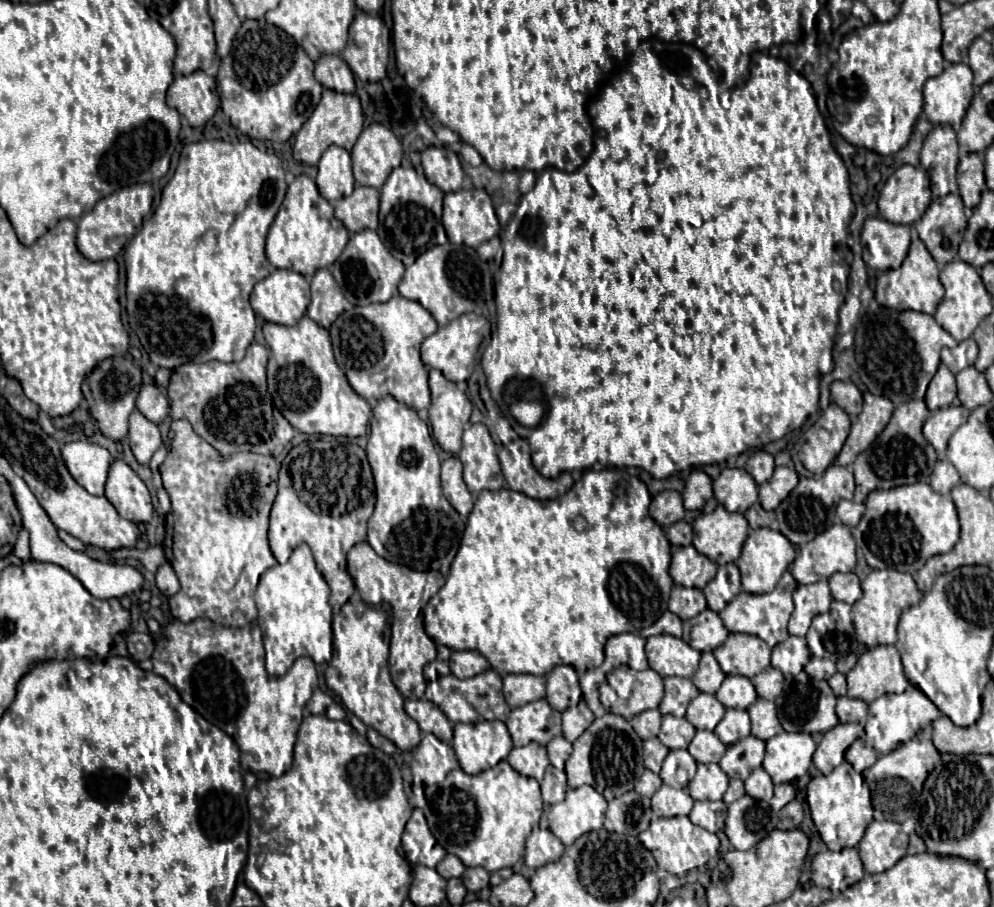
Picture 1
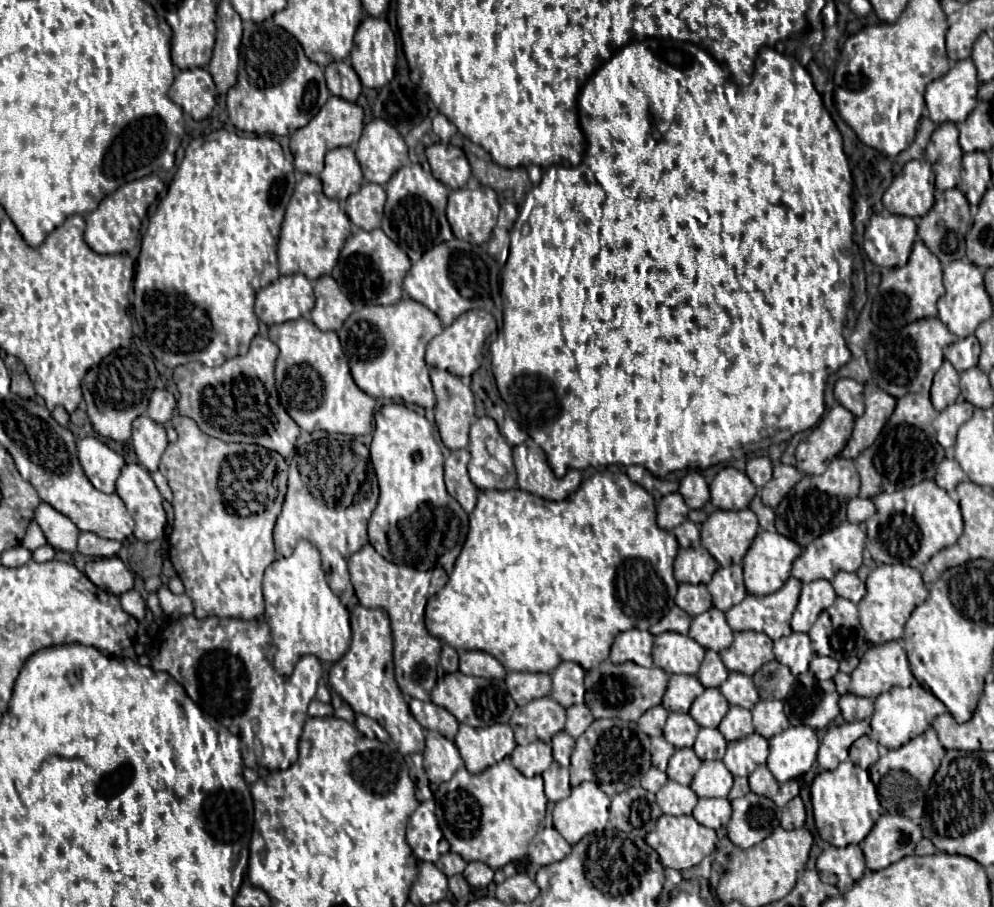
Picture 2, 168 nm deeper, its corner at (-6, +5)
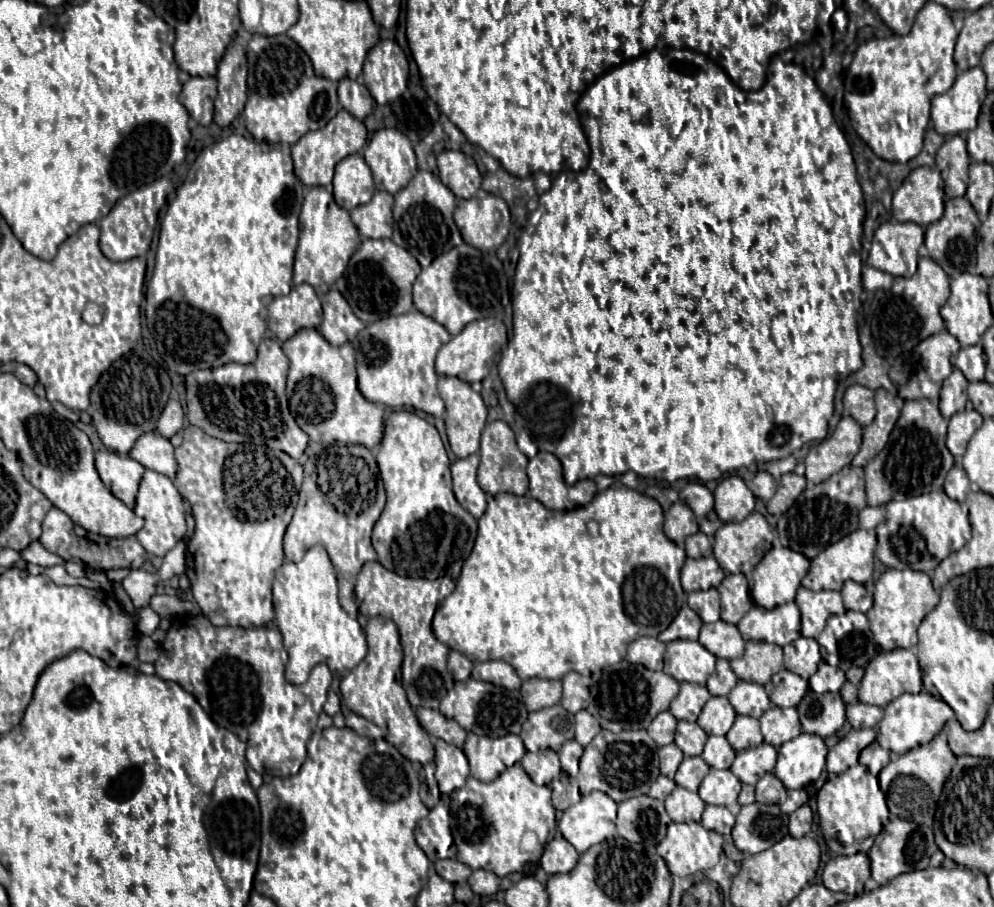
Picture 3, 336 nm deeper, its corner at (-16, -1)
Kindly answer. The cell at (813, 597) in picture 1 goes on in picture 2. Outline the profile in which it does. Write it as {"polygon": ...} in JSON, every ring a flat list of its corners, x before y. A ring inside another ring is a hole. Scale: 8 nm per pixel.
{"polygon":[[818,579,802,585,800,601,792,617,792,631,808,633,816,617,836,601,836,591,830,581]]}

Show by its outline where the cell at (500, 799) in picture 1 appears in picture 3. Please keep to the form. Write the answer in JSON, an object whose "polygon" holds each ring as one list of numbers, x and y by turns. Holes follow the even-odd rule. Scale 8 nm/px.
{"polygon":[[520,763,508,767,492,783,482,783,474,777,468,777,466,785,452,793,450,805,450,827,458,847,458,861,474,871,494,871,498,877,520,873,528,863,538,861,550,829,557,826,556,810,552,807,550,795,552,791,548,787,538,787,532,783],[526,833,534,833,538,837,538,849,534,853,528,853,522,847]]}

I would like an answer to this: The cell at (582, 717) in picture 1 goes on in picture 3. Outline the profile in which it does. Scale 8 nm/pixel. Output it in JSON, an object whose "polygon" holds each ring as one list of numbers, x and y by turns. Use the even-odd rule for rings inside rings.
{"polygon":[[578,711,576,713,576,741,580,741,582,747,586,747,598,733,600,733,598,721,588,713,588,711]]}

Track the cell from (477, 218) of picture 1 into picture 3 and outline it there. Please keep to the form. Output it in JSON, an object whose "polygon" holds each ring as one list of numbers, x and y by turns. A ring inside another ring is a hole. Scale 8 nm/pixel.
{"polygon":[[496,195,458,201,454,221,462,239,468,245,484,251,500,247,506,241,512,225,506,201]]}

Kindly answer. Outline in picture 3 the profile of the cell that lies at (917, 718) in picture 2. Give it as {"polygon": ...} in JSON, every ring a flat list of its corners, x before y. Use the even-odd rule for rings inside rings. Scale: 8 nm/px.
{"polygon":[[920,691,918,695,906,693,906,695,900,695,898,699,894,699,884,709,884,719,878,725,878,737,874,741,878,745,880,743,880,747,886,751,902,755,914,747,920,747,920,745,926,745,928,741,932,741,932,737,936,737,940,733,940,729,944,727,944,723,950,719,954,719,954,711,950,709,950,705,946,705,940,699,934,699,928,691]]}

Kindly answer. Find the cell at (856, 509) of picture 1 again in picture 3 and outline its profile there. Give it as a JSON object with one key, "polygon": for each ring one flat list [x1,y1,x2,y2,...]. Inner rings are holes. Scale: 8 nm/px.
{"polygon":[[864,507,858,515,860,529,874,529,878,523,884,521,884,507]]}

